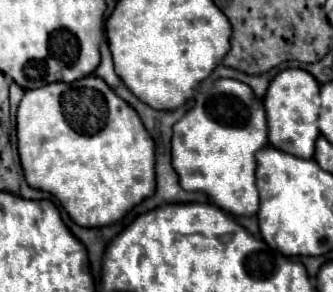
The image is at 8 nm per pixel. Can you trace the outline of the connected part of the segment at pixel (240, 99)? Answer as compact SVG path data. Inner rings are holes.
M222 78L208 92L196 96L196 104L190 112L176 122L172 136L172 166L180 174L180 184L190 192L204 192L216 206L230 216L252 216L258 212L258 190L256 190L256 152L268 146L266 112L262 100L258 100L250 86Z

